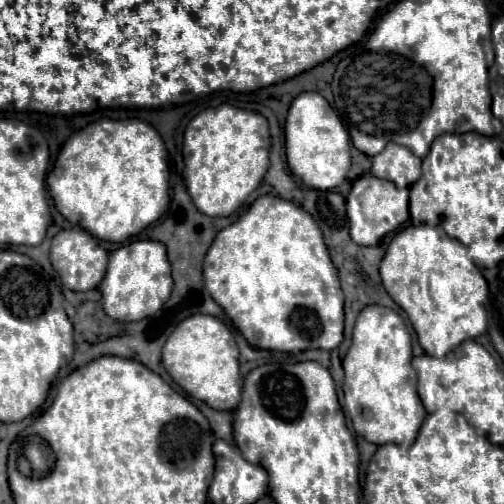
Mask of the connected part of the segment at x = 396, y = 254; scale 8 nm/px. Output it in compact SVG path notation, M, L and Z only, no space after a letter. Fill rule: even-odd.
M407 226L403 228L389 244L385 258L379 266L383 286L387 294L407 312L419 344L423 350L433 356L441 358L447 352L451 352L457 344L477 338L487 330L487 300L489 300L489 288L485 278L481 276L479 268L475 262L467 256L467 248L459 242L453 240L443 232L443 236L433 228L433 226Z

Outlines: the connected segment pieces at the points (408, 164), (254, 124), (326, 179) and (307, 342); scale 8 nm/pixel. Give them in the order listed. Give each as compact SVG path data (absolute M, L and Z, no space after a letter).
M387 144L385 150L371 160L371 174L383 180L391 180L397 184L397 188L409 188L421 176L421 158L399 144Z
M229 104L197 114L183 142L187 192L205 216L229 216L263 182L269 168L269 126L259 112L241 110Z
M303 92L291 102L285 124L285 152L289 170L309 188L333 190L347 178L351 168L349 134L335 110L319 92Z
M259 196L231 226L223 228L205 254L203 280L211 298L227 312L247 342L261 350L301 352L309 348L333 350L343 340L343 290L329 258L323 234L301 206L279 196Z

